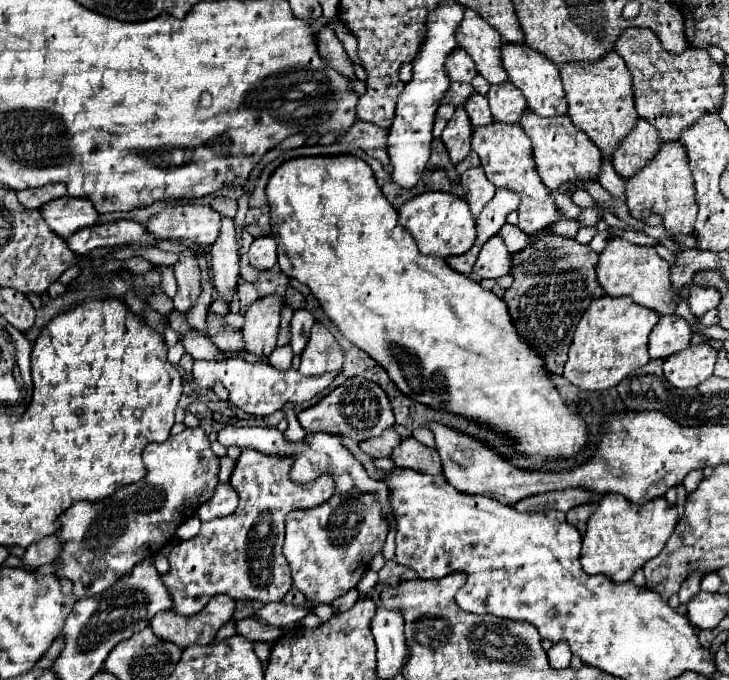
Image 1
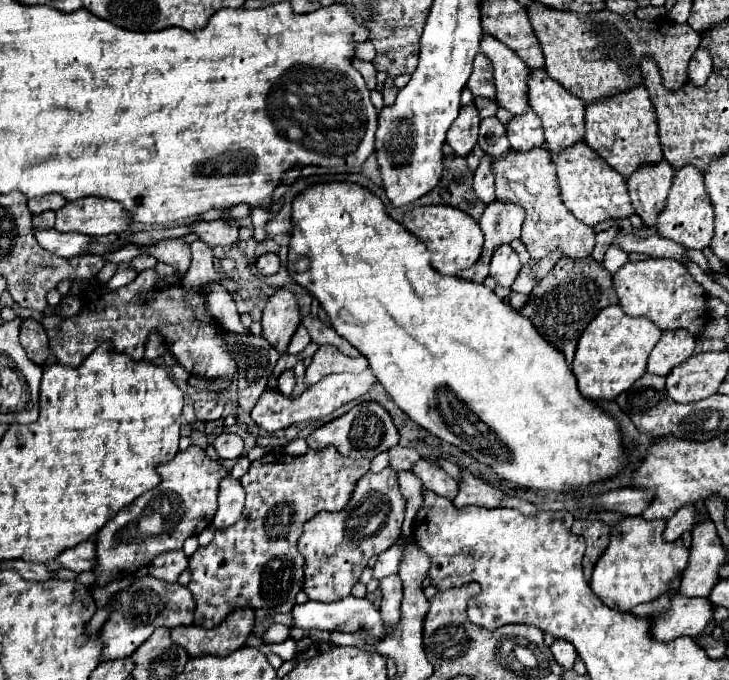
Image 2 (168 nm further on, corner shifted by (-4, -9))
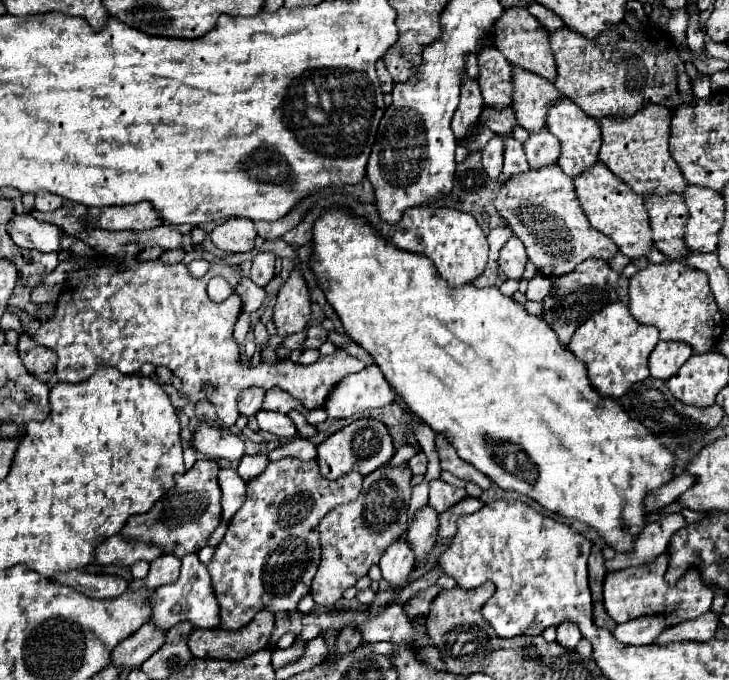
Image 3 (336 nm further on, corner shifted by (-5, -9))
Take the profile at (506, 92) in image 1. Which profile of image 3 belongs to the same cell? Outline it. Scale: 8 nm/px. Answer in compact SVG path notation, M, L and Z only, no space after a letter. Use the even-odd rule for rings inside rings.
M546 128L540 134L530 134L524 144L524 152L528 156L528 164L532 170L540 170L544 166L554 166L556 158L560 158L560 142Z

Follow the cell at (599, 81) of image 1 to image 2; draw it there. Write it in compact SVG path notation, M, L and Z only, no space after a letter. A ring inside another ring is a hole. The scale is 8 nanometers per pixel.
M635 86L627 92L619 92L611 98L599 98L585 104L585 144L593 148L601 158L609 162L621 176L633 174L645 162L659 162L663 158L657 120L649 100L649 94L643 86Z

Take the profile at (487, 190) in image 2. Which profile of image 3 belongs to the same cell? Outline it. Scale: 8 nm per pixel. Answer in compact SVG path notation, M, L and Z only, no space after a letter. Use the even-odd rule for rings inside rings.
M494 136L482 150L482 164L486 174L490 178L500 178L502 162L504 162L504 144L500 142L500 136Z

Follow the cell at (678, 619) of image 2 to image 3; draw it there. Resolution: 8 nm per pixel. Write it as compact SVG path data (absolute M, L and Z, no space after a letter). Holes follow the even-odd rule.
M650 616L650 618L636 618L624 624L618 624L612 634L622 642L622 644L652 644L662 630L666 630L664 616Z

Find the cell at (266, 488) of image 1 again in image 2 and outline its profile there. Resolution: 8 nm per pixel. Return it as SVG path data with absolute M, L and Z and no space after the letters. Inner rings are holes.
M327 446L327 450L309 450L307 454L303 456L287 456L287 454L273 454L273 456L265 456L261 460L255 460L251 462L251 468L247 470L247 474L241 478L241 484L247 492L247 500L245 500L245 510L241 514L241 518L229 526L229 528L221 528L215 532L215 538L211 540L211 544L207 546L201 546L197 548L197 552L189 558L189 572L191 572L191 582L189 582L189 590L197 602L197 608L195 608L195 618L193 618L193 624L199 626L199 628L213 628L217 624L221 624L221 620L235 608L243 608L243 606L249 606L249 608L267 608L267 610L275 610L275 612L289 612L293 606L295 606L295 596L297 592L303 588L303 558L301 554L297 552L297 538L301 536L303 532L303 524L313 518L317 512L337 512L337 510L343 510L351 498L351 492L357 484L357 480L369 470L369 460L357 460L353 462L351 458L343 458L333 446Z

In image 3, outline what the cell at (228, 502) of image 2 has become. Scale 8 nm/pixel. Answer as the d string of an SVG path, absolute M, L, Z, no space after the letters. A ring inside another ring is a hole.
M222 468L218 474L218 484L222 488L222 518L228 522L244 504L246 482L234 468Z

